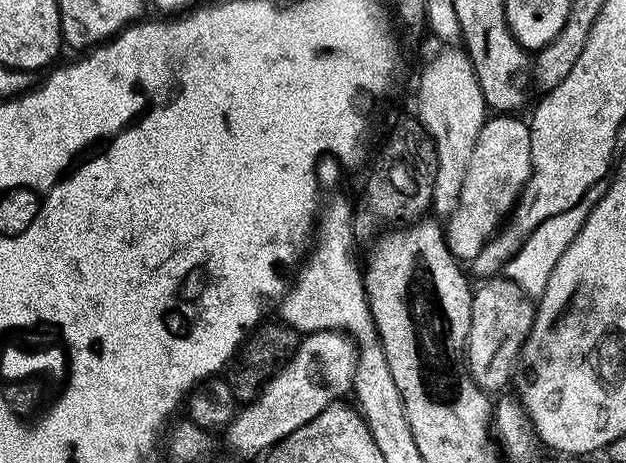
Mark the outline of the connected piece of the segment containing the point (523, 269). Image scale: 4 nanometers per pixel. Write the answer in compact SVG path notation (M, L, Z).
M607 179L600 180L594 186L590 186L590 190L586 190L584 197L574 206L570 206L570 210L562 210L562 214L554 214L554 218L546 218L546 222L539 224L526 237L523 246L506 262L506 274L514 282L518 282L518 286L522 286L522 290L529 296L538 298L546 290L546 282L550 282L550 274L554 266L558 266L558 258L566 254L566 246L574 242L578 230L582 230L586 218L592 212L592 207L604 197L608 186Z

